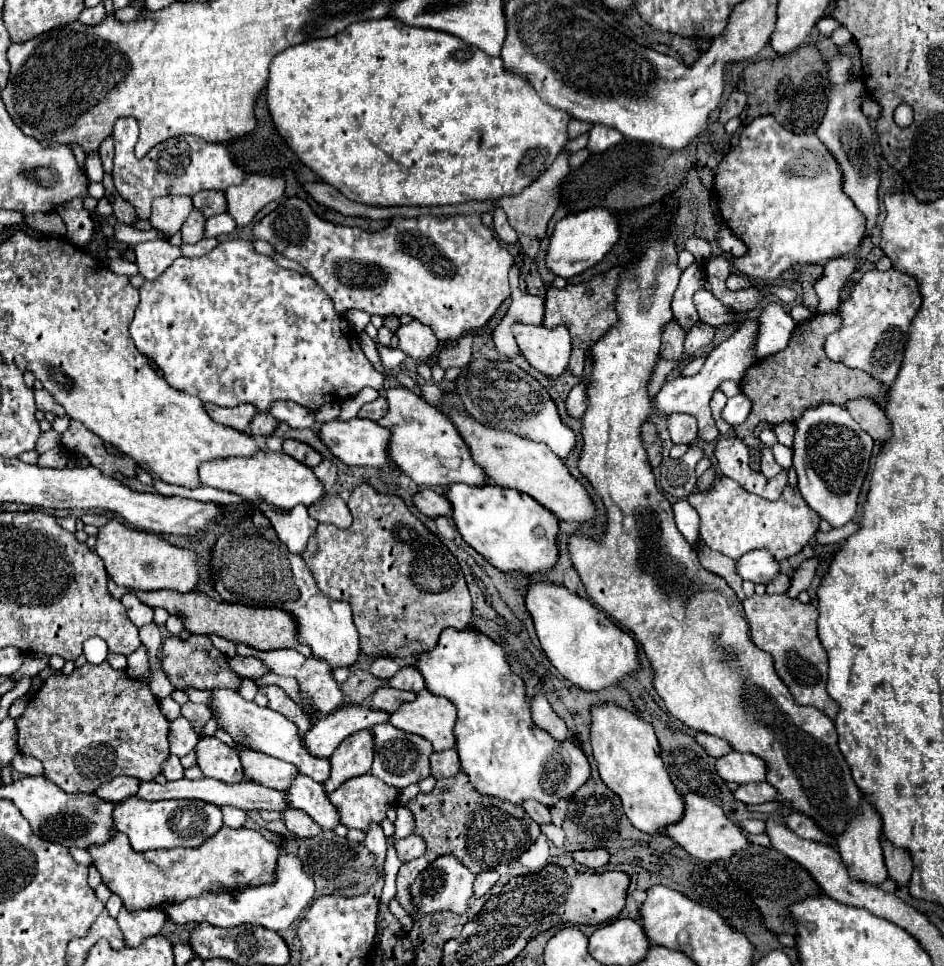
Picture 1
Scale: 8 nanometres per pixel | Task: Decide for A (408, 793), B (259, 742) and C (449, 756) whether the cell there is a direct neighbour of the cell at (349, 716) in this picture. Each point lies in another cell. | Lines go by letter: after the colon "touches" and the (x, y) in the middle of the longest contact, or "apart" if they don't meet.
A: apart
B: touches (308, 748)
C: apart

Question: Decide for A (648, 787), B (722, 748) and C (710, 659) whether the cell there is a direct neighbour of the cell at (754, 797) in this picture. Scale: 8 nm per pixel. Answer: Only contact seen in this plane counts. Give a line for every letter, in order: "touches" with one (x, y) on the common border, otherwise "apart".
A: apart
B: apart
C: touches (774, 787)

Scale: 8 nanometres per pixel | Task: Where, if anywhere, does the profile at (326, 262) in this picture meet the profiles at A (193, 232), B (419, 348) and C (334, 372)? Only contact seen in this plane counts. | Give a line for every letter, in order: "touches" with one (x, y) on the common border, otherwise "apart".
A: apart
B: touches (431, 329)
C: touches (325, 293)

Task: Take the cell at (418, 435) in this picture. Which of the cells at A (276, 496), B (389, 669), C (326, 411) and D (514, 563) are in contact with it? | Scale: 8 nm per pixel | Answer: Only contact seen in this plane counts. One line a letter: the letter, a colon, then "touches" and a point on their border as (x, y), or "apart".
A: apart
B: apart
C: apart
D: touches (467, 485)

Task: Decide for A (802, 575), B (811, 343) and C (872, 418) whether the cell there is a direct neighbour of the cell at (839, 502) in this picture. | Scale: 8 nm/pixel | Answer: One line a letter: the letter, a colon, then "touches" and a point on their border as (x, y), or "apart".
A: apart
B: touches (819, 405)
C: touches (859, 425)

